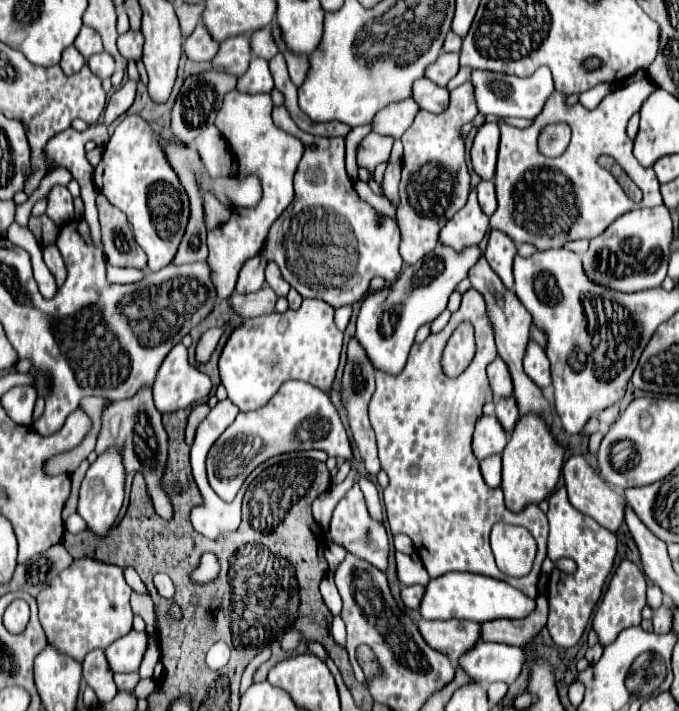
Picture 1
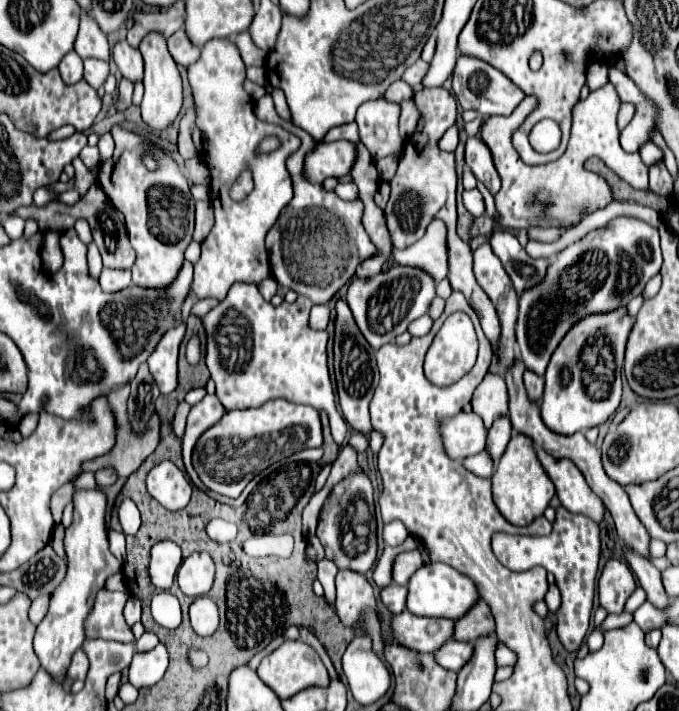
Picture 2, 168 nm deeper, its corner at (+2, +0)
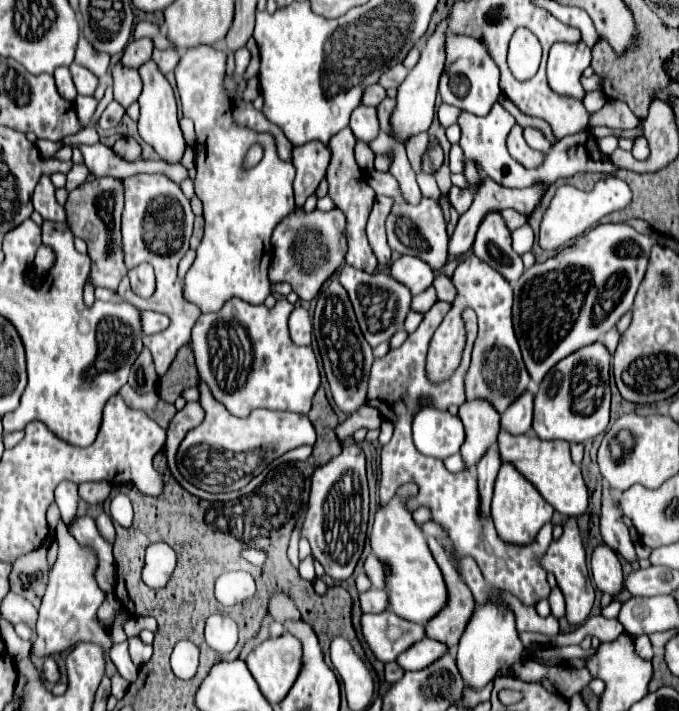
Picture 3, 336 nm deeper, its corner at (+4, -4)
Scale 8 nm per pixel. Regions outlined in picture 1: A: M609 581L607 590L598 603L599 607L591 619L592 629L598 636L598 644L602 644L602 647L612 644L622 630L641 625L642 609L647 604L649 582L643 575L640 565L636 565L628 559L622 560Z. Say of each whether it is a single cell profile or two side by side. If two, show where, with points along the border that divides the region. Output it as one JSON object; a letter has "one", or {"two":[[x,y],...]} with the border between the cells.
{"A":"one"}

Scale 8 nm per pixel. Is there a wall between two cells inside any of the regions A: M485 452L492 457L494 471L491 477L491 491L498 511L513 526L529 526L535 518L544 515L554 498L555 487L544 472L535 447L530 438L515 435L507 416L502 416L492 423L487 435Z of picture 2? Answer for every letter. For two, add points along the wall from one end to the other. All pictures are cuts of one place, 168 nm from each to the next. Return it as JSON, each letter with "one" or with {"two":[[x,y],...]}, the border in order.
{"A":{"two":[[514,434],[499,457],[495,468]]}}

